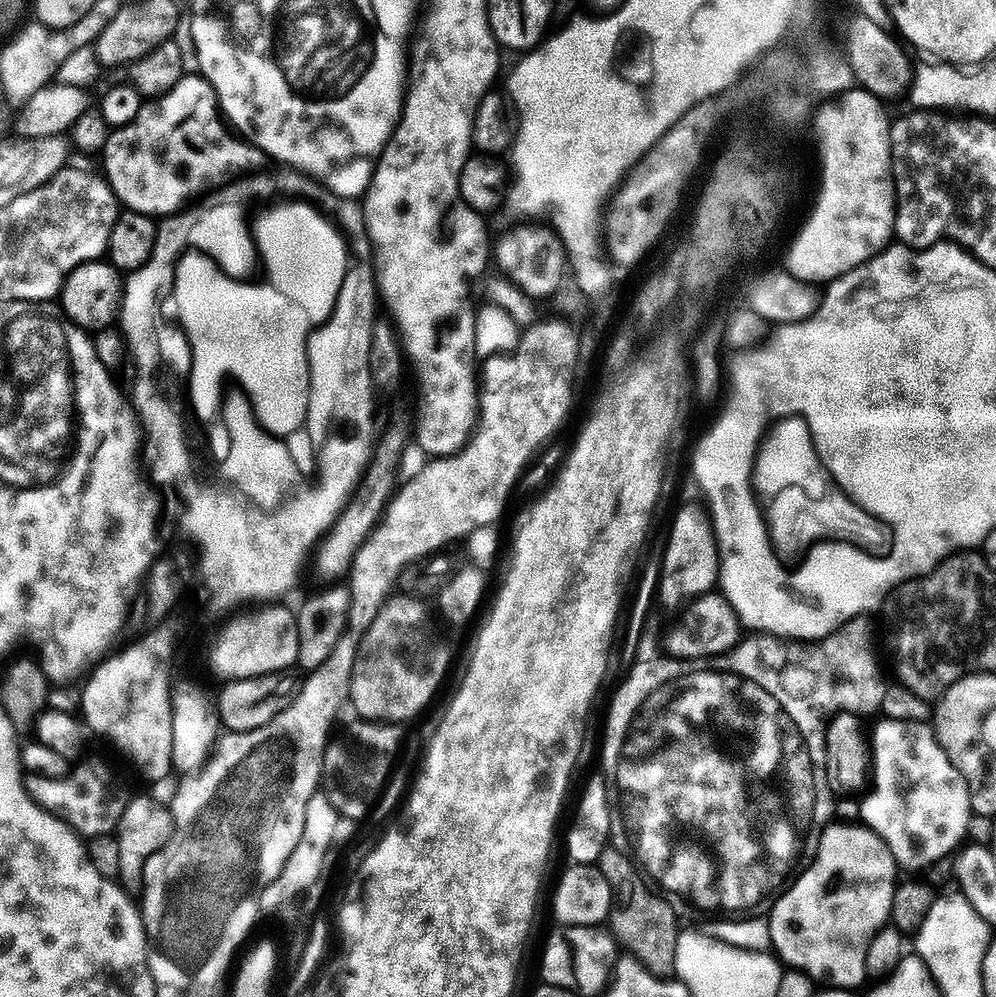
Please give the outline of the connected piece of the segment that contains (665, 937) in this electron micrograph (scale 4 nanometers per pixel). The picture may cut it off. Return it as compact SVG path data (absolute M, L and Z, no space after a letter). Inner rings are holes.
M609 846L602 850L598 861L598 867L602 875L608 879L612 887L614 904L612 915L610 917L610 931L621 945L624 944L629 953L640 960L650 969L655 976L671 977L676 971L674 966L674 954L678 946L678 938L682 931L682 925L679 924L678 913L675 908L669 906L667 900L659 891L654 890L653 885L642 875L641 869L638 867L637 861L633 859L627 851L623 852L620 848Z

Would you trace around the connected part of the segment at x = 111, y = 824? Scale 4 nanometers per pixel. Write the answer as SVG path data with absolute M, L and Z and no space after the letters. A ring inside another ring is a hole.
M83 760L58 780L29 775L24 781L24 789L32 795L35 804L50 813L59 814L64 823L81 838L115 833L122 818L122 810L126 810L128 805L130 791L128 792L127 786L116 777L115 770L106 761Z

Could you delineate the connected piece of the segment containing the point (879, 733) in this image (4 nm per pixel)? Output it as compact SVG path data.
M880 718L872 732L870 728L870 787L863 796L859 819L884 839L901 869L924 870L943 856L951 857L965 843L968 823L974 820L966 782L927 723Z

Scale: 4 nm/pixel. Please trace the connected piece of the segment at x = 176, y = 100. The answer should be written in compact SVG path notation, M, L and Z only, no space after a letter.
M199 74L184 75L168 92L144 103L129 124L124 124L121 128L112 128L102 149L103 156L102 172L111 185L117 201L127 211L141 212L142 215L153 218L163 218L181 211L205 189L222 188L245 174L263 169L266 163L261 148L255 148L253 144L230 131L220 111L220 102L216 98L215 90Z

